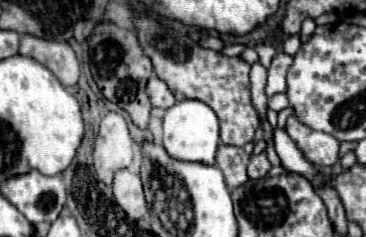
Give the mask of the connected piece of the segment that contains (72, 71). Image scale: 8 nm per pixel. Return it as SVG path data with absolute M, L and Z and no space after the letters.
M23 34L19 54L25 54L47 66L63 86L75 86L79 80L79 62L67 42L43 40L31 34Z

